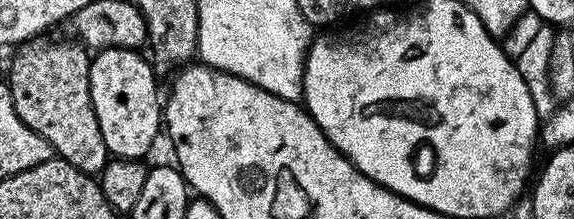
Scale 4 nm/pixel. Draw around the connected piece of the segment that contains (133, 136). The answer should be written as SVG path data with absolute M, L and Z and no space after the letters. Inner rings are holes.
M103 48L90 61L90 93L92 94L92 106L96 110L96 118L100 122L100 134L104 134L104 146L107 153L111 157L119 160L142 160L145 157L145 152L149 150L154 144L154 139L157 138L158 132L160 136L160 129L164 124L164 108L160 103L160 96L158 100L158 84L154 81L156 77L155 69L152 67L151 61L142 57L141 51L132 48Z

